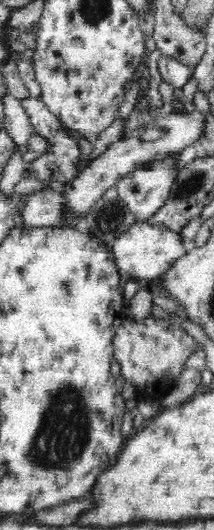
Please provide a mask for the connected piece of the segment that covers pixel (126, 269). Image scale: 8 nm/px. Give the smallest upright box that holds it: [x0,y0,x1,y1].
[109,222,187,285]

